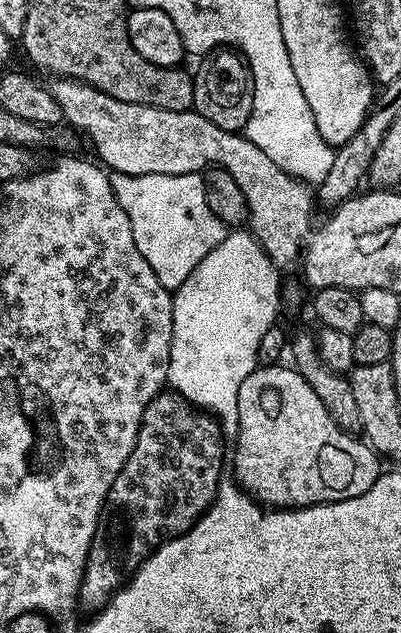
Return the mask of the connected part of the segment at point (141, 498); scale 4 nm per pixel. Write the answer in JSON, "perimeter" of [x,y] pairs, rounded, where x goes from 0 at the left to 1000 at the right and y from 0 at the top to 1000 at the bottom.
{"perimeter":[[[404,618],[364,643],[324,725],[294,744],[294,757],[274,769],[249,809],[249,825],[209,891],[209,912],[200,918],[197,948],[247,965],[267,956],[279,938],[302,929],[349,897],[354,888],[424,848],[439,848],[499,821],[499,815],[539,790],[551,769],[549,746],[564,741],[564,716],[549,698],[554,679],[526,652],[486,641],[436,618]]]}

